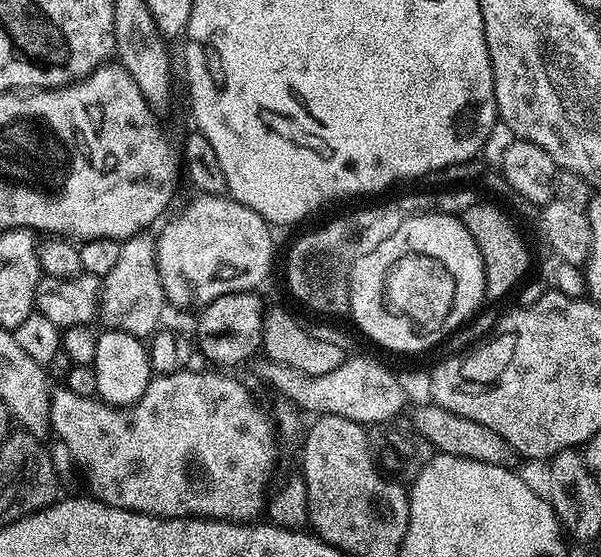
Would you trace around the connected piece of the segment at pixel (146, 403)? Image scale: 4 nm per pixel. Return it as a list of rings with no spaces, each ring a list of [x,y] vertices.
[[[185,370],[182,372],[175,372],[174,374],[170,374],[169,376],[157,376],[153,375],[149,382],[149,385],[146,386],[145,393],[142,394],[139,401],[136,404],[132,404],[128,407],[116,407],[114,405],[106,404],[103,400],[97,398],[96,396],[79,396],[78,394],[74,394],[71,392],[69,388],[60,386],[53,391],[52,401],[50,402],[50,428],[54,433],[56,432],[56,436],[61,440],[62,443],[68,447],[68,452],[73,456],[74,459],[77,460],[78,463],[84,467],[84,476],[88,479],[88,488],[87,491],[91,493],[95,499],[102,501],[103,504],[109,504],[110,506],[118,506],[119,508],[125,508],[126,510],[130,510],[131,512],[141,512],[142,514],[146,514],[147,516],[158,516],[161,518],[178,518],[179,516],[205,516],[207,520],[234,520],[237,522],[252,522],[257,519],[256,516],[265,511],[266,508],[266,497],[269,495],[270,486],[268,488],[268,483],[272,480],[272,471],[276,468],[276,434],[278,435],[277,429],[274,427],[274,420],[271,415],[266,411],[263,412],[262,409],[256,405],[256,400],[254,397],[248,393],[248,388],[243,384],[240,380],[235,380],[232,377],[232,374],[225,374],[220,370],[208,370],[212,372],[192,372],[193,370]]]

